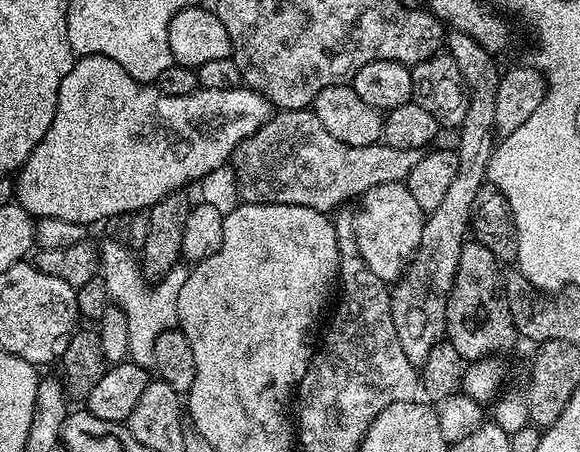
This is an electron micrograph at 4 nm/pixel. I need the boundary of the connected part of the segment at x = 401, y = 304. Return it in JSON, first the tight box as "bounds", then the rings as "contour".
{"bounds":[391,30,501,368],"contour":[[[452,30],[446,38],[446,53],[458,64],[458,72],[462,72],[464,89],[468,95],[468,107],[462,124],[458,127],[460,143],[454,146],[458,156],[458,172],[454,172],[454,184],[446,192],[446,197],[438,208],[434,208],[424,220],[422,228],[422,240],[398,281],[391,287],[392,296],[392,319],[394,320],[394,332],[398,332],[398,344],[402,344],[402,352],[406,352],[406,360],[417,368],[423,366],[430,356],[430,352],[445,337],[446,306],[451,294],[451,286],[454,284],[454,276],[458,272],[458,256],[462,254],[466,239],[470,234],[472,224],[472,212],[476,208],[478,199],[481,197],[480,189],[486,186],[488,177],[488,162],[492,159],[494,149],[494,108],[498,100],[498,84],[500,83],[501,67],[496,67],[497,59],[478,44],[466,32]]]}

